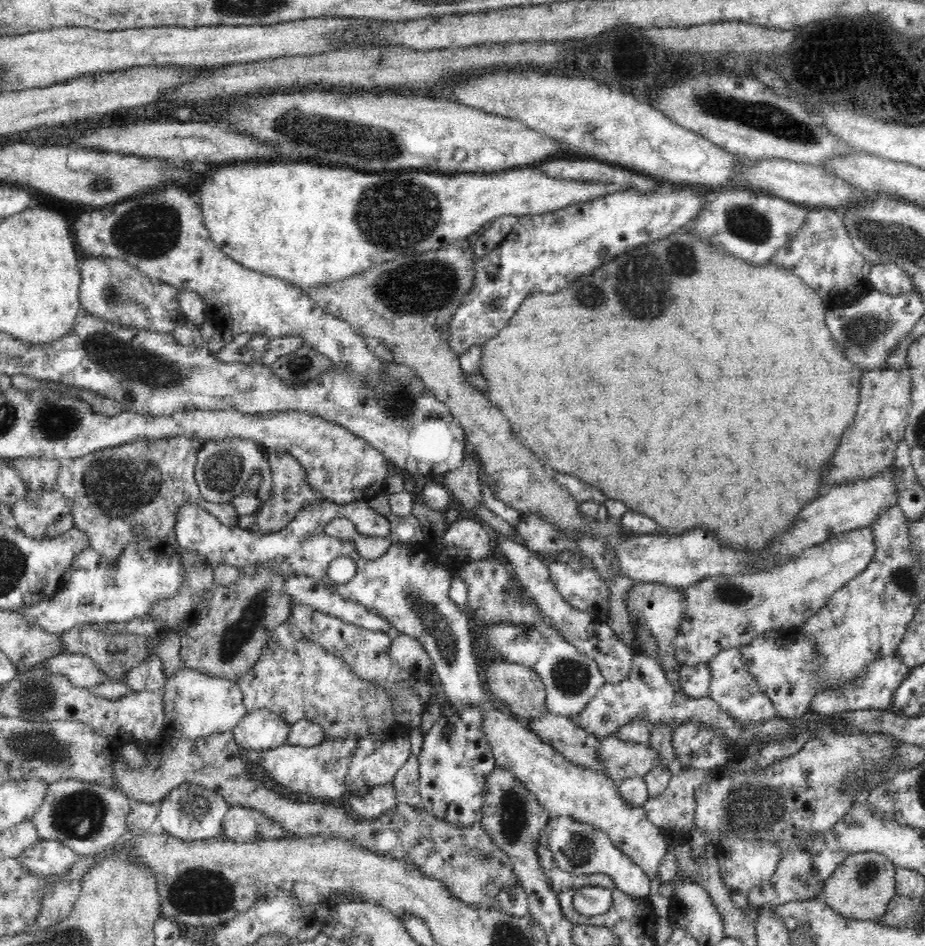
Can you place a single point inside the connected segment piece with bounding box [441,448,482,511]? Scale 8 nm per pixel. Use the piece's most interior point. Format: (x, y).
(463, 480)

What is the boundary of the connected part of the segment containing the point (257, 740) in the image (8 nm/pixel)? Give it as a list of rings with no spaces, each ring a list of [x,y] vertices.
[[[269,708],[248,711],[233,730],[235,741],[248,750],[270,750],[288,743],[292,728],[281,714]]]

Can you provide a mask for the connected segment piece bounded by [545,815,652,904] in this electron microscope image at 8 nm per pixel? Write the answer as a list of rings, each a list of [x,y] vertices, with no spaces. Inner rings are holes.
[[[572,816],[552,817],[545,828],[548,849],[554,854],[562,870],[573,875],[605,874],[614,881],[614,887],[624,892],[634,902],[650,903],[650,882],[652,879],[628,855],[616,847],[604,830],[588,825]]]

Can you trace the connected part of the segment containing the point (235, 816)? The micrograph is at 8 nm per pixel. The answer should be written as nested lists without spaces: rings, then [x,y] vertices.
[[[234,806],[226,814],[224,820],[225,835],[227,841],[238,843],[254,843],[264,840],[302,840],[286,830],[276,819],[268,817],[264,811],[252,809],[251,807]]]

